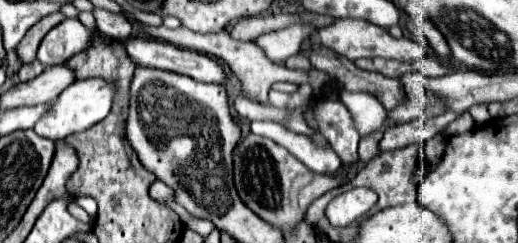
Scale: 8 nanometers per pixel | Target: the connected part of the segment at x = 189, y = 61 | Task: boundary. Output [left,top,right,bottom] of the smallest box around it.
[124,38,226,84]

